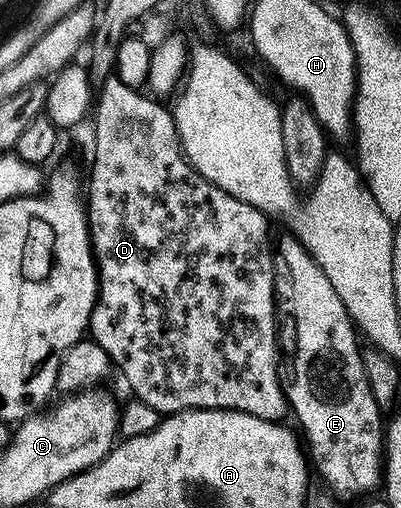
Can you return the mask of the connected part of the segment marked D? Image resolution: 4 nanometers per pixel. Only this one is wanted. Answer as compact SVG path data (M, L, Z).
M116 73L109 75L100 88L99 94L95 99L95 115L97 111L97 124L91 127L91 145L93 141L93 172L89 175L89 183L87 179L87 218L89 221L89 239L93 243L93 258L97 260L97 303L93 306L93 312L89 318L87 328L88 334L91 336L94 343L100 345L103 350L109 355L110 364L114 368L121 370L121 375L125 378L125 383L134 391L136 402L146 403L151 405L151 409L155 409L162 416L174 415L177 411L187 411L190 409L212 409L215 411L242 411L248 415L254 415L260 419L271 419L274 421L284 420L284 415L287 415L287 400L283 390L283 379L277 376L277 303L279 307L279 299L273 296L273 271L275 275L275 255L271 250L271 239L269 243L269 223L265 220L266 212L259 207L252 207L247 201L239 201L231 193L227 193L223 189L219 189L211 181L207 181L191 166L188 159L185 157L185 150L181 148L181 139L177 136L177 126L173 121L173 112L168 106L156 107L149 99L144 99L141 96L142 92L135 87L129 87Z

